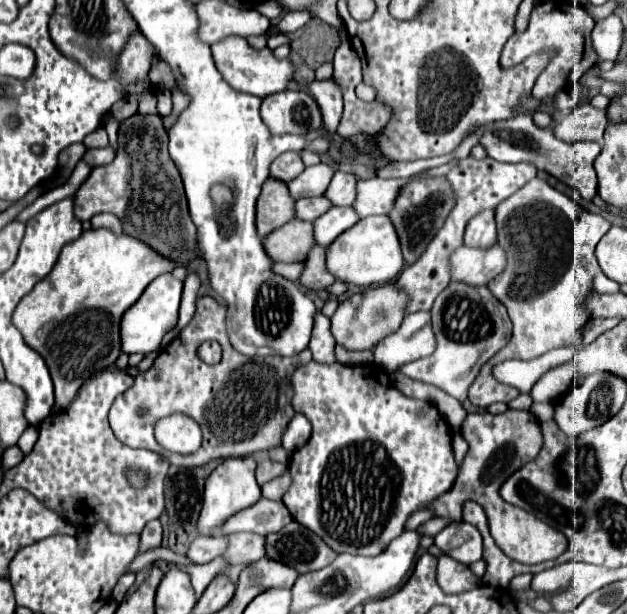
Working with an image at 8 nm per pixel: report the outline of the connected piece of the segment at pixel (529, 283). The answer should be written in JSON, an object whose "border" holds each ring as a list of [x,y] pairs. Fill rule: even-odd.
{"border":[[[538,177],[496,207],[496,223],[498,241],[508,249],[508,265],[502,275],[488,283],[488,289],[508,309],[514,329],[508,345],[484,363],[468,389],[470,403],[484,409],[498,401],[510,403],[520,395],[513,387],[502,389],[502,383],[492,377],[496,363],[506,359],[536,359],[556,347],[582,345],[582,331],[590,321],[586,301],[594,291],[594,277],[600,273],[594,249],[610,229],[604,217],[582,209]],[[524,257],[528,259],[524,261]]]}

